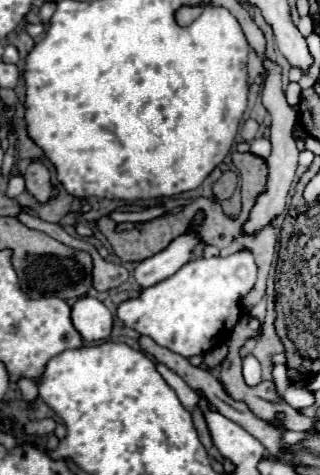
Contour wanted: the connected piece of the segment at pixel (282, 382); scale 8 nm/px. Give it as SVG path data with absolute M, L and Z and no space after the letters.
M274 364L273 368L273 382L275 382L275 387L277 392L285 392L285 388L288 388L291 385L290 380L287 377L286 367L282 364Z

